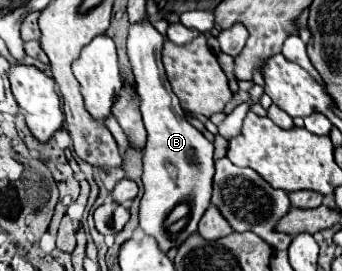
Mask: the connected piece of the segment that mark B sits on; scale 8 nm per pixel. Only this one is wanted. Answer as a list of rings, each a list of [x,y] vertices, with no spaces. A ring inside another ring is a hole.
[[[145,19],[145,23],[135,23],[129,27],[129,41],[127,41],[127,55],[133,67],[137,95],[141,99],[141,115],[147,129],[147,145],[143,153],[143,185],[145,193],[139,205],[139,225],[145,235],[155,237],[159,249],[167,253],[171,247],[179,247],[191,233],[197,231],[197,223],[211,201],[213,191],[213,143],[207,141],[187,119],[179,105],[179,99],[173,95],[171,85],[165,77],[165,69],[161,63],[161,47],[163,35]],[[167,163],[175,165],[177,177],[171,177],[167,171]],[[187,203],[189,205],[189,227],[185,227],[175,241],[169,239],[165,231],[165,219],[173,211],[175,205]]]

